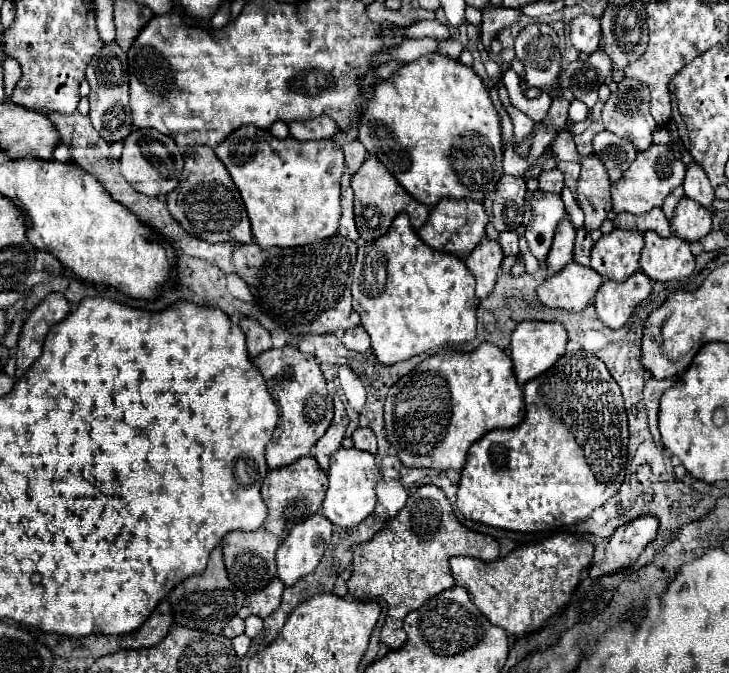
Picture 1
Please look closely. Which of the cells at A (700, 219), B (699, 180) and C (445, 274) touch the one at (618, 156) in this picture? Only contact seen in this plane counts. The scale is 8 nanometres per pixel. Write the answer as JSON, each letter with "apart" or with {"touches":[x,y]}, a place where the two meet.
{"A":"apart","B":"apart","C":"apart"}

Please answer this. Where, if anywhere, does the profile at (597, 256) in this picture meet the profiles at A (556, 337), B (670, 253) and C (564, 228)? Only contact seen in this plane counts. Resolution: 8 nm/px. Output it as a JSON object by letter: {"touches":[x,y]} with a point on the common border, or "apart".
{"A":"apart","B":{"touches":[640,252]},"C":"apart"}

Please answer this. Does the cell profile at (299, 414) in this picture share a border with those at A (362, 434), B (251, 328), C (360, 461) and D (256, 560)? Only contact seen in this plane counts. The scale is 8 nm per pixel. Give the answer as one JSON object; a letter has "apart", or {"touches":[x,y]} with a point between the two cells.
{"A":"apart","B":{"touches":[262,352]},"C":"apart","D":{"touches":[292,463]}}

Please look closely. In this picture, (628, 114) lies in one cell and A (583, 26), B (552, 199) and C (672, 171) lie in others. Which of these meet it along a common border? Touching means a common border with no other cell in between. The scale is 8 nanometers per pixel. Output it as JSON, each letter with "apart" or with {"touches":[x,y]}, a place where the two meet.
{"A":"apart","B":"apart","C":{"touches":[646,149]}}

